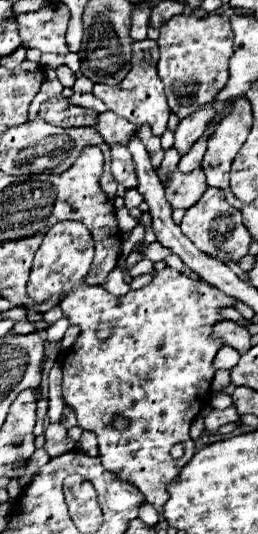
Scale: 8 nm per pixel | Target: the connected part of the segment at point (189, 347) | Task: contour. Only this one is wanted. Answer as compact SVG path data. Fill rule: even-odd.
M61 220L49 228L43 236L39 250L35 252L27 292L33 302L49 300L49 296L61 296L59 308L69 318L71 324L81 328L71 350L63 358L63 398L77 414L79 426L91 430L99 440L99 458L105 470L117 474L121 480L135 484L145 500L155 508L163 508L169 500L167 484L177 480L181 468L195 454L195 444L189 440L189 426L201 408L209 402L209 386L215 376L211 366L215 354L223 346L211 338L211 328L215 322L223 320L219 310L231 306L233 298L219 292L215 286L191 280L181 276L181 272L172 272L172 268L157 272L157 276L139 290L129 290L125 296L113 296L101 286L85 284L85 276L93 262L93 240L91 232L73 220ZM115 414L129 418L129 428L119 432L109 428L109 422ZM175 442L187 444L183 458L173 460L169 450Z

